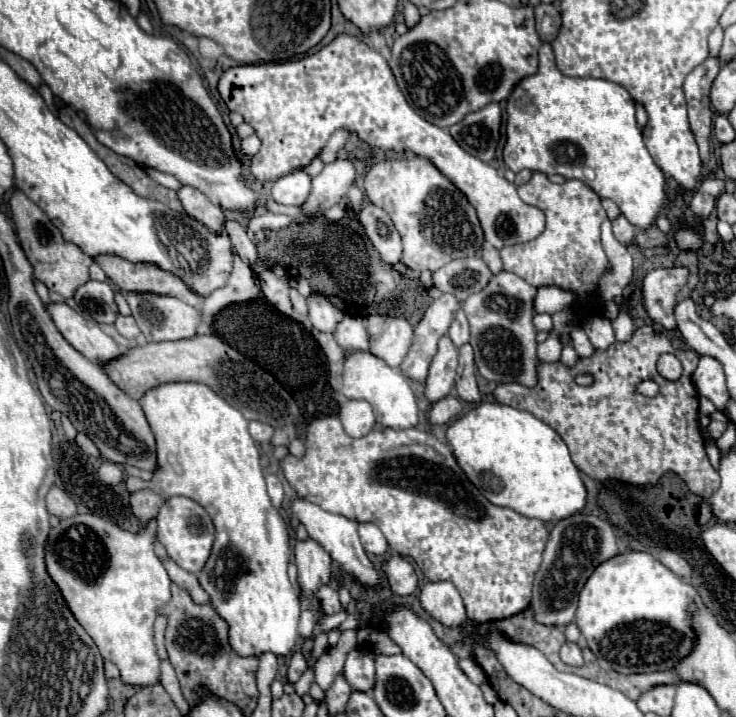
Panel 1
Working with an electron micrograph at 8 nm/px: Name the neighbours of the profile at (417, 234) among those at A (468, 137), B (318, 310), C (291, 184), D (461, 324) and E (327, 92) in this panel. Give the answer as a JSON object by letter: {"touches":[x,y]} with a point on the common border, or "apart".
{"A":"apart","B":"apart","C":"apart","D":"apart","E":{"touches":[456,188]}}

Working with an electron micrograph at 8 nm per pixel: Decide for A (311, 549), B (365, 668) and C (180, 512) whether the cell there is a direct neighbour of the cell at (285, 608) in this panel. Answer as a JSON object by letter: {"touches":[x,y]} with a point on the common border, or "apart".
{"A":{"touches":[299,615]},"B":"apart","C":{"touches":[208,516]}}

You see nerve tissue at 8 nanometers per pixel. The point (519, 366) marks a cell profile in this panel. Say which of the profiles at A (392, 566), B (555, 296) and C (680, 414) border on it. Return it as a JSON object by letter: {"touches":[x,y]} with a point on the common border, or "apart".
{"A":"apart","B":{"touches":[532,301]},"C":{"touches":[523,384]}}

